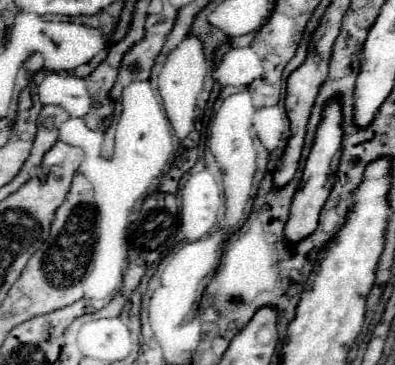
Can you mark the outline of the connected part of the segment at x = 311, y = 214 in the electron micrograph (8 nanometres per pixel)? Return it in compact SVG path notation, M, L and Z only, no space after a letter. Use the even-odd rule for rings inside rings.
M331 101L323 111L323 121L317 127L313 149L307 157L301 183L299 183L297 193L293 197L293 203L291 203L291 215L289 215L287 225L285 225L285 241L289 247L295 247L301 239L307 239L317 229L319 213L321 213L321 209L323 209L323 205L325 205L325 201L333 189L333 183L335 183L335 171L339 165L339 157L341 157L341 137L343 137L341 107Z

